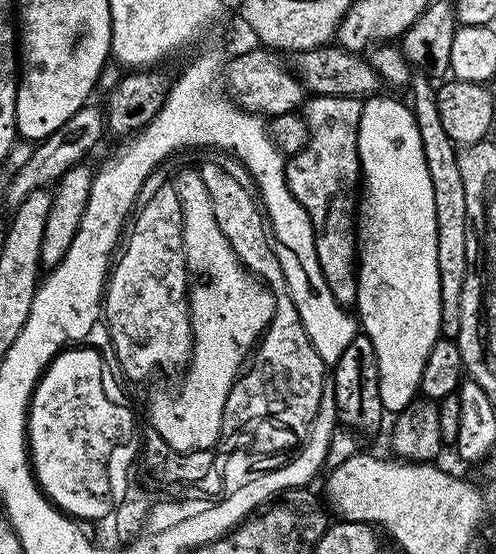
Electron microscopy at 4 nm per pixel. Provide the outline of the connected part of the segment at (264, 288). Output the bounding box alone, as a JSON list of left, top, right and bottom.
[147,171,277,453]

